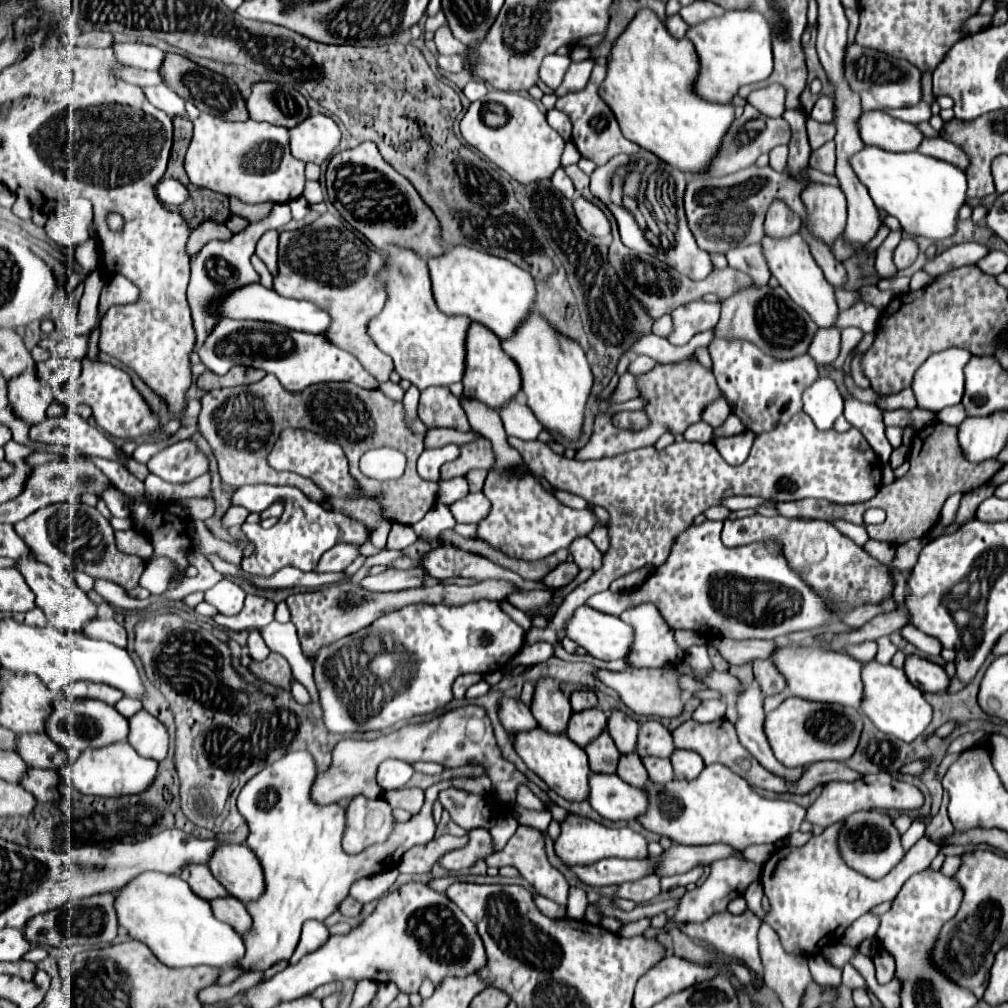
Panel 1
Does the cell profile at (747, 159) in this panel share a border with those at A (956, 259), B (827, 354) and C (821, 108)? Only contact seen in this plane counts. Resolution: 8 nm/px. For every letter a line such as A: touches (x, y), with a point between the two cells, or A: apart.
A: apart
B: apart
C: apart

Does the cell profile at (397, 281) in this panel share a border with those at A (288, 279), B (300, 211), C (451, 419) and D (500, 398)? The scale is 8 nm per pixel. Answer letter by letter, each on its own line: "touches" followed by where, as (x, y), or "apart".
A: touches (380, 312)
B: apart
C: touches (434, 386)
D: touches (465, 351)

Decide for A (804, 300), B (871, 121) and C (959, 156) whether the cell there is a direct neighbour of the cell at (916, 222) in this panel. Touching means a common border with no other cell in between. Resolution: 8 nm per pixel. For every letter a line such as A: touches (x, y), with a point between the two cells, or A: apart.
A: apart
B: touches (889, 150)
C: touches (941, 160)

